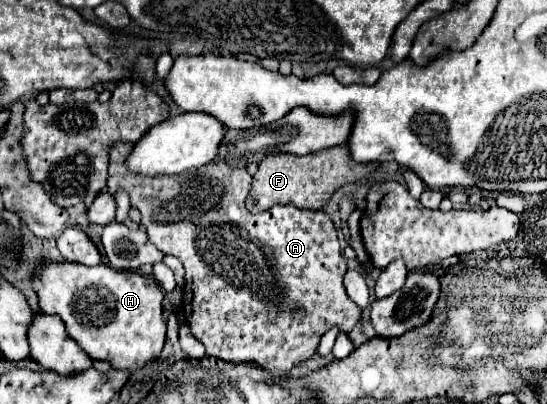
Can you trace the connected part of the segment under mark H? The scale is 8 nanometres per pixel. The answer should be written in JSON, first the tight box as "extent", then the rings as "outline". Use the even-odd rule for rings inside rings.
{"extent":[32,261,166,373],"outline":[[[42,261],[32,273],[40,313],[58,315],[68,335],[92,357],[108,361],[116,369],[134,373],[160,355],[166,339],[162,317],[164,293],[154,277],[134,271],[116,271],[104,263],[86,267],[80,263]]]}

